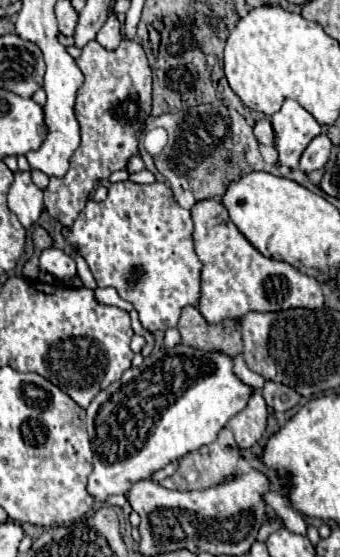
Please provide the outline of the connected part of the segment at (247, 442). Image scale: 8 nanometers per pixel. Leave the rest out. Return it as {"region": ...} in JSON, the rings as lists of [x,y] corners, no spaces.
{"region":[[[257,390],[253,392],[251,400],[247,402],[247,408],[243,412],[239,412],[237,416],[233,416],[229,426],[235,434],[235,442],[239,444],[241,450],[247,450],[261,440],[261,436],[265,434],[265,428],[267,428],[267,406],[265,406],[261,392],[257,392]]]}

